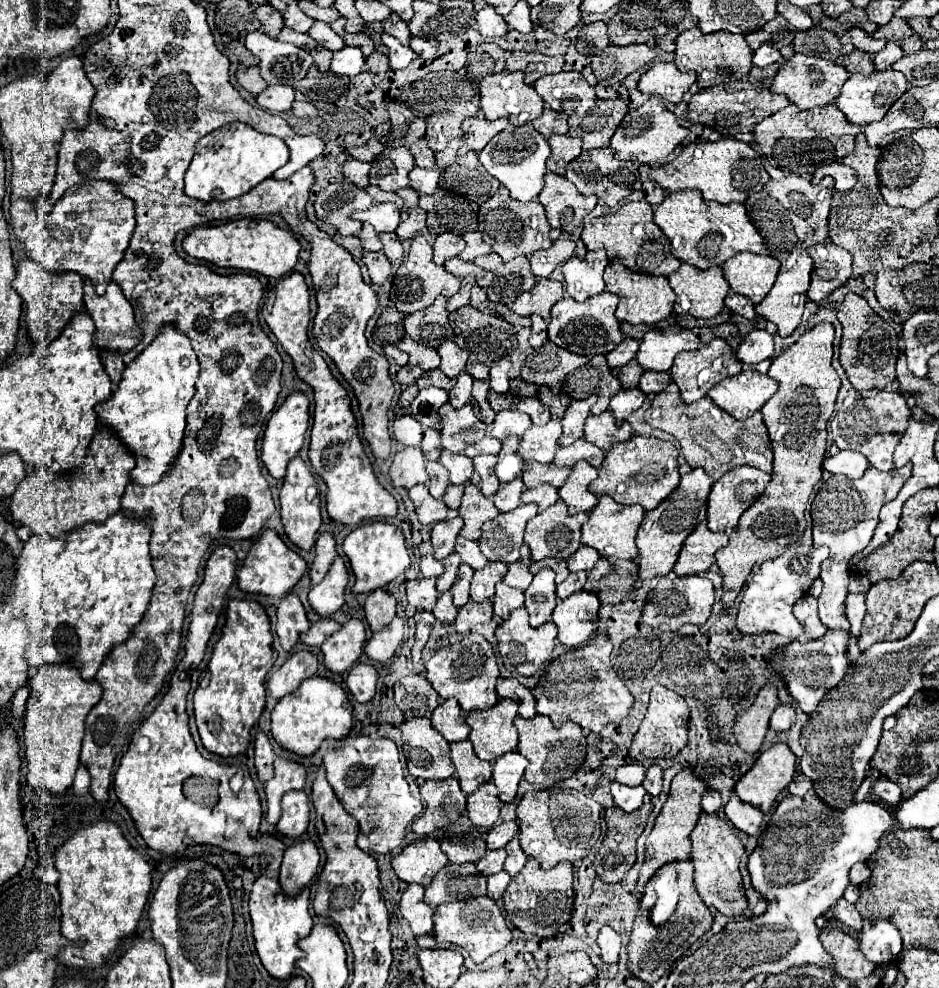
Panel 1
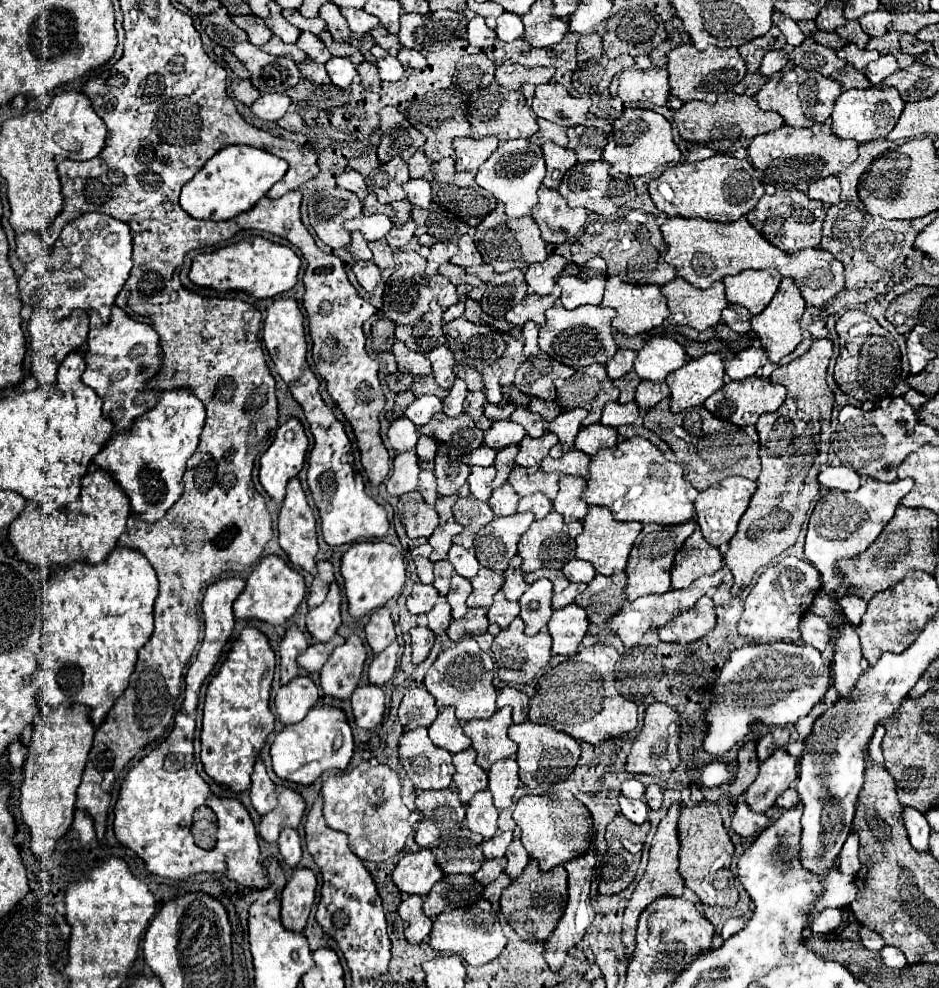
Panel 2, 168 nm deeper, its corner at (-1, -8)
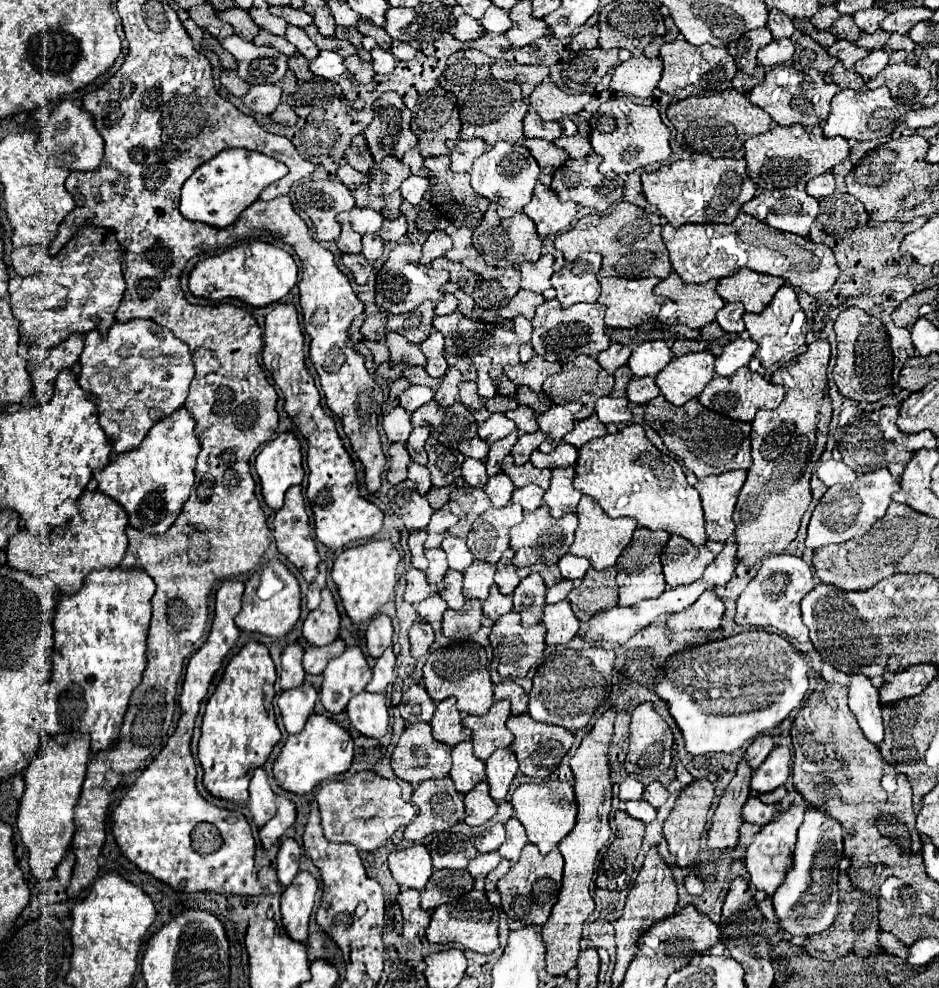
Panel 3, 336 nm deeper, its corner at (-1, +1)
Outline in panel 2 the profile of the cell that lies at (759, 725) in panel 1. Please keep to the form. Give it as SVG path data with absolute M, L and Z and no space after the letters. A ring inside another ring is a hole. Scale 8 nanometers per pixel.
M745 743L737 753L737 777L729 787L729 801L735 805L745 789L755 781L759 773L759 761L755 753L755 743Z

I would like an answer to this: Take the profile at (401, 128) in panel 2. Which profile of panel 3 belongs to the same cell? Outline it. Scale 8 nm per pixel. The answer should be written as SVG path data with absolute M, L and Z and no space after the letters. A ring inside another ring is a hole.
M385 92L375 100L375 118L363 132L375 162L385 156L399 156L417 144L411 130L411 110L395 92Z

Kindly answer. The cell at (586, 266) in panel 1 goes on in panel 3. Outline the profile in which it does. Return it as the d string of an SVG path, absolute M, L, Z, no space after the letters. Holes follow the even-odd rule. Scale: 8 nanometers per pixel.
M595 252L581 254L581 258L577 258L575 262L567 262L565 266L561 266L551 276L551 286L557 290L557 300L563 306L573 306L577 302L597 302L597 298L601 294L601 286L599 286L599 278L597 278L599 268L601 268L601 256Z

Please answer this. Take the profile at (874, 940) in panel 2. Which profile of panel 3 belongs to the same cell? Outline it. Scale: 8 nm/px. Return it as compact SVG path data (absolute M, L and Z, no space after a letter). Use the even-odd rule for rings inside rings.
M879 932L879 944L881 944L881 948L887 952L887 954L895 954L895 956L899 956L899 958L905 958L905 952L907 952L907 948L891 934L891 932Z

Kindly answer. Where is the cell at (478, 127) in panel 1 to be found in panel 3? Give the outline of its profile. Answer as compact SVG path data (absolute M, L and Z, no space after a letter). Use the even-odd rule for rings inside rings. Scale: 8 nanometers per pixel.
M457 138L453 144L449 144L449 148L451 148L451 154L449 154L451 170L453 172L469 172L473 160L485 152L485 140L481 140L481 138L473 138L473 140Z

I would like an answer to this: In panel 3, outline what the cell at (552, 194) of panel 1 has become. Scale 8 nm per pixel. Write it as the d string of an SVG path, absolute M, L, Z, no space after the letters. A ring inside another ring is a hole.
M537 184L533 192L533 200L525 206L525 214L531 216L531 220L537 226L539 236L547 234L561 234L571 226L571 222L577 216L577 204L575 202L561 202L557 194L545 184Z

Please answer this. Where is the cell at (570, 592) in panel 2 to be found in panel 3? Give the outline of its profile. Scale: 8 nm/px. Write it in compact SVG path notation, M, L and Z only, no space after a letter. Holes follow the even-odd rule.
M561 580L557 586L549 588L547 592L547 604L557 604L569 596L569 592L575 588L573 580Z

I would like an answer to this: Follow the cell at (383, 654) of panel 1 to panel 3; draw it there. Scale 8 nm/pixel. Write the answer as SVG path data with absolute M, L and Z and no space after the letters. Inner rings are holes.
M389 646L375 662L373 666L373 678L367 684L365 690L369 692L387 692L387 686L393 680L393 668L395 668L395 652L393 646Z

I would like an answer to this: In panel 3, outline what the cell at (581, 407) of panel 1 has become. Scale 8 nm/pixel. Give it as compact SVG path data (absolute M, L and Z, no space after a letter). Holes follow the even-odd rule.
M567 402L563 406L551 406L547 412L543 412L537 422L539 422L539 428L549 432L549 440L545 440L539 450L541 452L553 452L557 444L563 442L565 434L569 434L575 426L575 420L573 420L573 414L581 410L581 404L579 402Z

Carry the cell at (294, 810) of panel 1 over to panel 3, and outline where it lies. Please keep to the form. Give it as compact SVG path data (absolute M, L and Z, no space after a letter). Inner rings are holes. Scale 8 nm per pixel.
M283 838L281 848L277 854L277 876L283 886L289 886L299 870L299 856L301 848L293 838Z

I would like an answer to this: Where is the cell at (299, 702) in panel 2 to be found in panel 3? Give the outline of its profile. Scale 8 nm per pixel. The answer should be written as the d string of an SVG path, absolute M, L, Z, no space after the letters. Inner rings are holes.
M303 682L297 688L283 690L279 694L277 704L279 704L281 716L283 716L285 730L289 734L301 732L301 728L307 722L307 718L313 714L315 700L317 700L317 690L311 684L307 684L307 682Z

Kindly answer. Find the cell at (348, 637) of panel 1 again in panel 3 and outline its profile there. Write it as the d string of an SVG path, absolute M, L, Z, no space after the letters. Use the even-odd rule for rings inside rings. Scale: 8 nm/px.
M349 646L341 656L333 658L323 670L321 702L323 706L337 714L343 712L347 702L371 680L371 668L359 646Z

